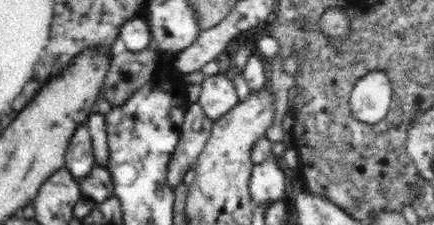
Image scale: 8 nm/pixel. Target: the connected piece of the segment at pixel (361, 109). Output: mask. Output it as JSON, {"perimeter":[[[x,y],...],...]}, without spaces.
{"perimeter":[[[384,71],[368,72],[351,89],[351,113],[362,123],[376,123],[390,111],[391,95],[390,77]]]}

